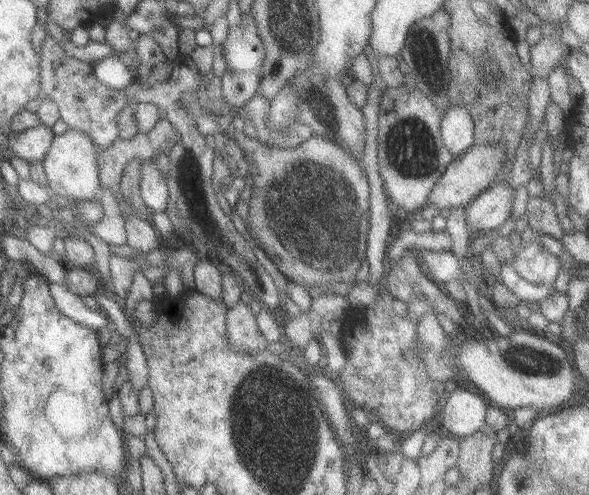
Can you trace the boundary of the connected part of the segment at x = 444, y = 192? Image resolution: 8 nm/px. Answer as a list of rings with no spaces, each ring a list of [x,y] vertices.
[[[496,143],[496,145],[472,145],[461,155],[452,158],[441,173],[440,179],[433,184],[426,199],[424,214],[435,214],[439,209],[452,210],[453,208],[466,207],[476,195],[491,185],[492,179],[501,169],[500,163],[503,154],[502,147]]]

